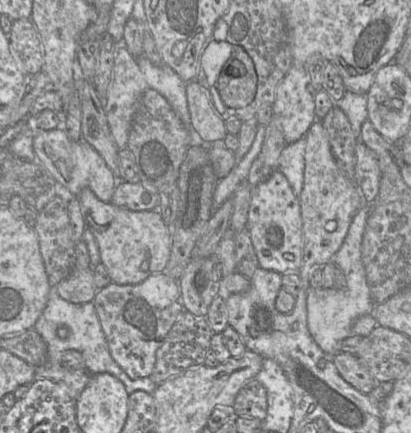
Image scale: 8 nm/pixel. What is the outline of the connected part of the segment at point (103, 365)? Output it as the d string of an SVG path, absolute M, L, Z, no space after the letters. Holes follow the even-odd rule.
M51 287L49 292L48 302L46 304L45 309L42 314L36 321L34 325L34 330L37 331L40 336L44 339L47 344L47 360L45 364L39 367L35 367L35 377L36 379L49 379L53 382L60 382L64 375L66 374L66 370L76 370L76 369L65 369L61 365L61 356L62 353L66 350L76 350L81 353L84 359L84 369L87 370L91 375L98 373L109 373L119 379L123 385L125 386L126 392L130 395L135 391L141 390L150 394L153 394L157 385L149 378L139 378L139 379L131 379L127 376L127 374L117 365L117 363L113 360L109 347L107 344L107 340L103 333L97 312L95 310L95 306L93 301L82 303L82 304L74 304L62 299L56 290L56 287ZM59 327L67 327L69 330L69 335L65 339L60 339L57 336L57 329Z

